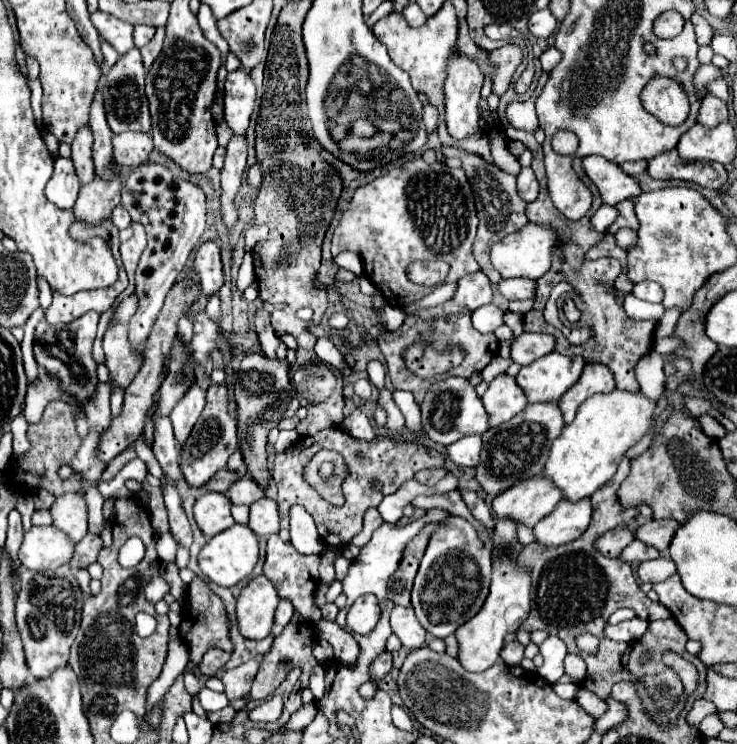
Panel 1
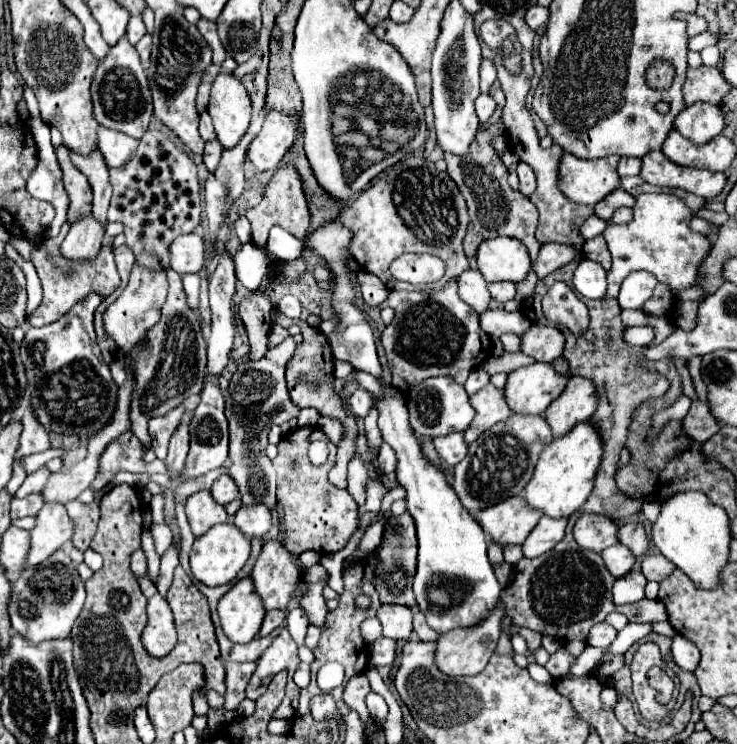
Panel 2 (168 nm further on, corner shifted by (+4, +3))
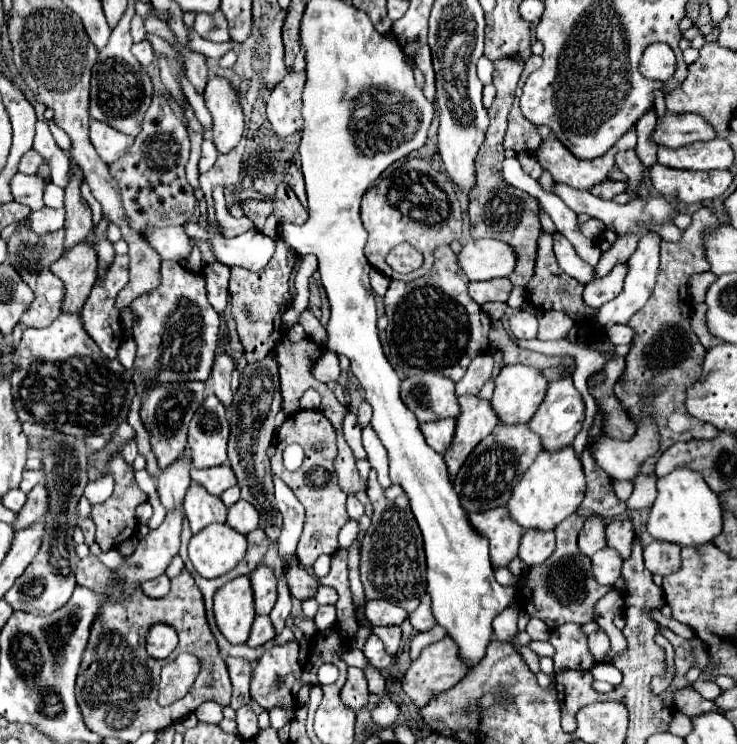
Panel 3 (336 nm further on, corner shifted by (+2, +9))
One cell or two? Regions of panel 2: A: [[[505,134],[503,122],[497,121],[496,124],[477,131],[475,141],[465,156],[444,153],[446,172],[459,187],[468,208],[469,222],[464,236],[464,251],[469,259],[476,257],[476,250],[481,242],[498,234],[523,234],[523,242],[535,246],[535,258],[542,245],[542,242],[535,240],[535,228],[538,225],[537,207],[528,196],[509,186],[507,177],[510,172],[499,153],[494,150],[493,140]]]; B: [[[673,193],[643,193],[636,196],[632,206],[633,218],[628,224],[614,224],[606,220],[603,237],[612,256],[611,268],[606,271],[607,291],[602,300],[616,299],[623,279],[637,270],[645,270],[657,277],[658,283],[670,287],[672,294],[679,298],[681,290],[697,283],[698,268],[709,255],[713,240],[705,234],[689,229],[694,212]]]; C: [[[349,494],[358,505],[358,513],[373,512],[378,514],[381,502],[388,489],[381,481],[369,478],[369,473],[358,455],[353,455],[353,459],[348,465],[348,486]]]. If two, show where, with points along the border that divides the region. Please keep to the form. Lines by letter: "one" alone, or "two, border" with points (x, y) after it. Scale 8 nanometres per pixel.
A: one
B: one
C: two, border (370, 479), (364, 484), (365, 500), (358, 507)

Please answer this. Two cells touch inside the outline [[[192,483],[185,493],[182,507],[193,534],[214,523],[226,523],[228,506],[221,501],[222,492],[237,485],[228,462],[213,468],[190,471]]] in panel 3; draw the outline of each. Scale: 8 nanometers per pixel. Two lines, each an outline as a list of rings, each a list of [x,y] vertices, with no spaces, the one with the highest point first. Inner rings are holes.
[[[228,462],[213,468],[195,469],[190,471],[192,481],[201,484],[213,496],[221,497],[222,492],[237,485],[235,473]]]
[[[195,481],[189,485],[182,507],[193,534],[211,524],[227,521],[228,506],[223,504],[220,497],[211,495]]]

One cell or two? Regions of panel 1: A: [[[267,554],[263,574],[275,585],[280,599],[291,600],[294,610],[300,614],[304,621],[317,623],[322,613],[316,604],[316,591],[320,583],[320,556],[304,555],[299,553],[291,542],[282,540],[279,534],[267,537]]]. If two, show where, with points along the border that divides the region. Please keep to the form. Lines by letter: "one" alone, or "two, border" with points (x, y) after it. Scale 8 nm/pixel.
A: one

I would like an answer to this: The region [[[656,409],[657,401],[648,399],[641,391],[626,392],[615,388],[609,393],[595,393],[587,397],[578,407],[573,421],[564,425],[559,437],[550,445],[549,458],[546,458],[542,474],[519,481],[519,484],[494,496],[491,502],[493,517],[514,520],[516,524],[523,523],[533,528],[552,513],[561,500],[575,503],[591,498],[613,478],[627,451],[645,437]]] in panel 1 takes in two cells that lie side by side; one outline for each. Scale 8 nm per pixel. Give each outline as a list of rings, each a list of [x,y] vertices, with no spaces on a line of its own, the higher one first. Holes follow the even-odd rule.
[[[615,388],[609,393],[595,393],[587,397],[578,407],[573,421],[564,425],[559,437],[550,445],[549,458],[546,458],[542,474],[566,500],[575,503],[591,498],[613,478],[627,451],[645,437],[656,409],[657,401],[648,399],[641,391],[626,392]]]
[[[539,474],[528,480],[519,481],[519,484],[512,485],[512,488],[507,488],[504,492],[494,496],[491,502],[493,517],[514,520],[516,524],[523,523],[533,528],[543,517],[552,513],[557,503],[563,499],[562,492],[546,476]]]

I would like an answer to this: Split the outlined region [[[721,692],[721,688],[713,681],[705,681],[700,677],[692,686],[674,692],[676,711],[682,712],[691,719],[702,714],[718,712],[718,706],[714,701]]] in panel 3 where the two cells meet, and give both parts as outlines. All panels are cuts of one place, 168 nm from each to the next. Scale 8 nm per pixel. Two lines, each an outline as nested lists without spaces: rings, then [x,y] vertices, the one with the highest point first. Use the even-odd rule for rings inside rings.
[[[701,677],[693,682],[692,687],[696,689],[697,693],[709,701],[715,701],[716,697],[721,695],[721,688],[713,683],[713,681],[702,680]]]
[[[692,686],[674,692],[674,704],[676,711],[682,712],[691,719],[719,710],[714,701],[702,698]]]

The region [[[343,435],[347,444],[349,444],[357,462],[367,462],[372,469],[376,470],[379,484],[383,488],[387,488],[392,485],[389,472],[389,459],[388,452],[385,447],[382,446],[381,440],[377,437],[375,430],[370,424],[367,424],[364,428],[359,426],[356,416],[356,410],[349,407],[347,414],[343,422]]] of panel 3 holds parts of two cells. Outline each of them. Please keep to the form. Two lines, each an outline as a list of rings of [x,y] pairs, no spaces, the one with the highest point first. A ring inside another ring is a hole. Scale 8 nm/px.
[[[349,407],[343,422],[343,435],[347,444],[349,444],[357,462],[367,462],[368,456],[365,447],[362,444],[362,429],[359,426],[356,416],[356,410]]]
[[[370,424],[362,429],[362,444],[367,451],[367,463],[376,470],[379,484],[385,489],[391,486],[388,452]]]

